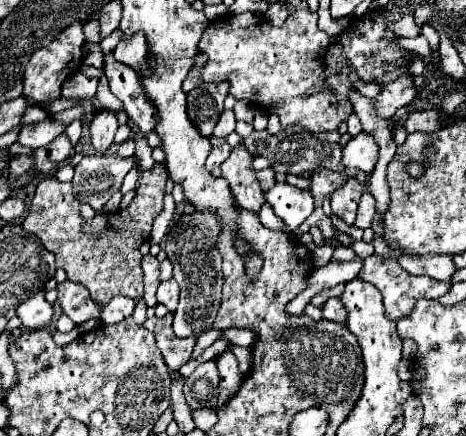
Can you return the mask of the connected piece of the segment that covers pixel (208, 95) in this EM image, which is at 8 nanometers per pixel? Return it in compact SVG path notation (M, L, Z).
M205 83L199 89L187 93L187 115L203 137L213 135L213 127L223 113L223 101L227 97L229 83Z

